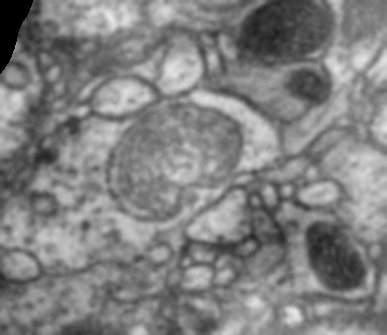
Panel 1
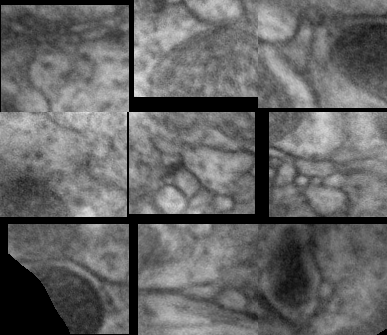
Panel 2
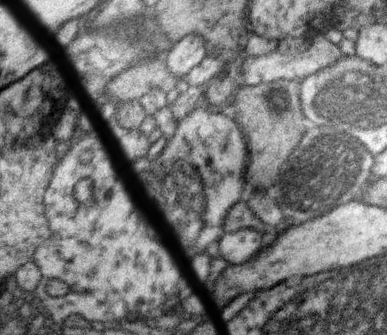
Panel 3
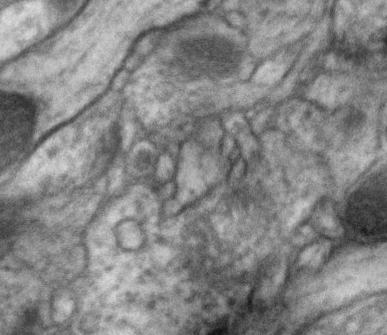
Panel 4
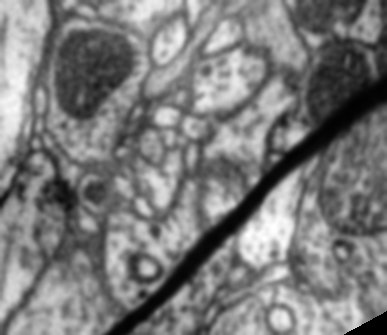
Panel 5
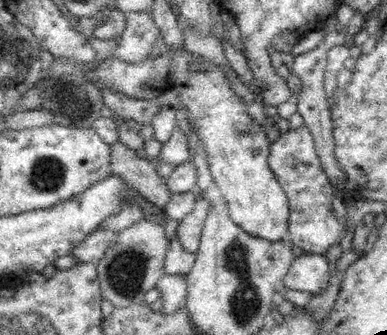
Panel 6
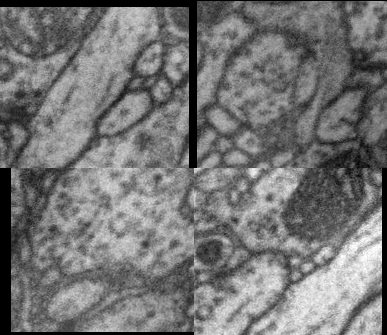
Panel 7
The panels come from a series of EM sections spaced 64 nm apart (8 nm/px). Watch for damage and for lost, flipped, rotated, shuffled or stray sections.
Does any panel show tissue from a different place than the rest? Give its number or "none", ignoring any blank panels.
6

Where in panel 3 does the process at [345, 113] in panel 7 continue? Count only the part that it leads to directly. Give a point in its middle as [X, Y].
[184, 56]

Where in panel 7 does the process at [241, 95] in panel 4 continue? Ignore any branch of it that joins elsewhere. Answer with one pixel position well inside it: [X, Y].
[317, 22]

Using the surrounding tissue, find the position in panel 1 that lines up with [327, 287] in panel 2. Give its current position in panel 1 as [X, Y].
[374, 251]

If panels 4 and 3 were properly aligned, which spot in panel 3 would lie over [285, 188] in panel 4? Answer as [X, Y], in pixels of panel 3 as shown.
[208, 167]

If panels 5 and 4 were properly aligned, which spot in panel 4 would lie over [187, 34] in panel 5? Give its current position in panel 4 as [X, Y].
[292, 65]

